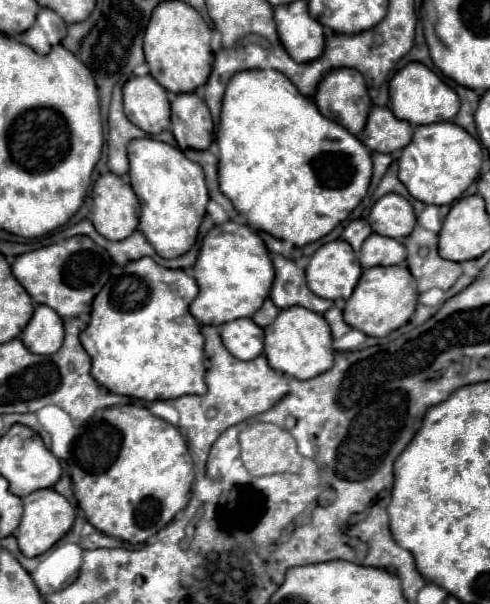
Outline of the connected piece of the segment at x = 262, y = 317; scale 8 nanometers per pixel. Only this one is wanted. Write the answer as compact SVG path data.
M266 299L266 301L264 301L264 305L254 313L254 317L252 317L252 319L256 321L256 325L266 327L266 325L270 325L270 323L276 319L278 311L280 311L280 309L276 309L276 305L272 305L272 301L270 301L270 299Z

